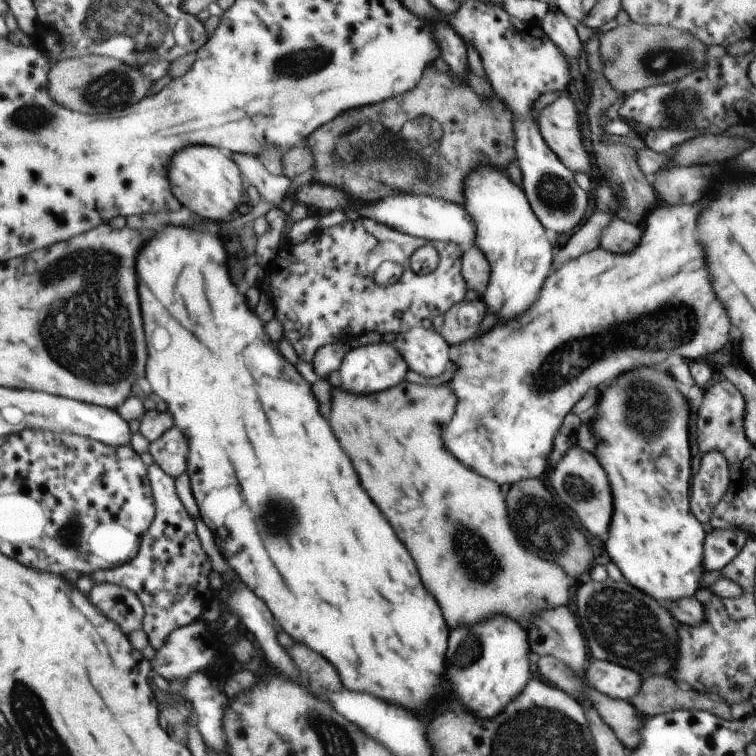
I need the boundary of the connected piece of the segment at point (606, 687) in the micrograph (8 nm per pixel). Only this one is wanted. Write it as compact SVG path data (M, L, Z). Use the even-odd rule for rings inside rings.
M603 660L591 662L585 676L593 689L608 697L624 701L629 701L637 695L643 682L637 672Z

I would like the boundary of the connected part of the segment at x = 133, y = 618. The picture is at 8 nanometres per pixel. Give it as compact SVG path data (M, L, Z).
M96 584L96 586L93 586L93 590L91 590L89 596L91 602L93 602L101 612L105 612L109 620L117 622L119 628L121 628L127 636L131 632L144 628L146 611L143 602L141 602L139 596L137 596L135 592L131 592L129 588L123 588L123 586L119 586L119 584Z

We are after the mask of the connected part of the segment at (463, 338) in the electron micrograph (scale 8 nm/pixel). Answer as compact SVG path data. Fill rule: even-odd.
M481 298L470 302L460 301L443 314L442 326L438 332L448 346L464 343L480 330L486 312L485 302Z

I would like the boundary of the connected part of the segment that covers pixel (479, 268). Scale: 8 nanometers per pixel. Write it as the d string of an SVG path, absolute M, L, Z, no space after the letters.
M472 246L464 248L460 259L460 274L466 288L481 297L490 279L490 266L483 253Z

